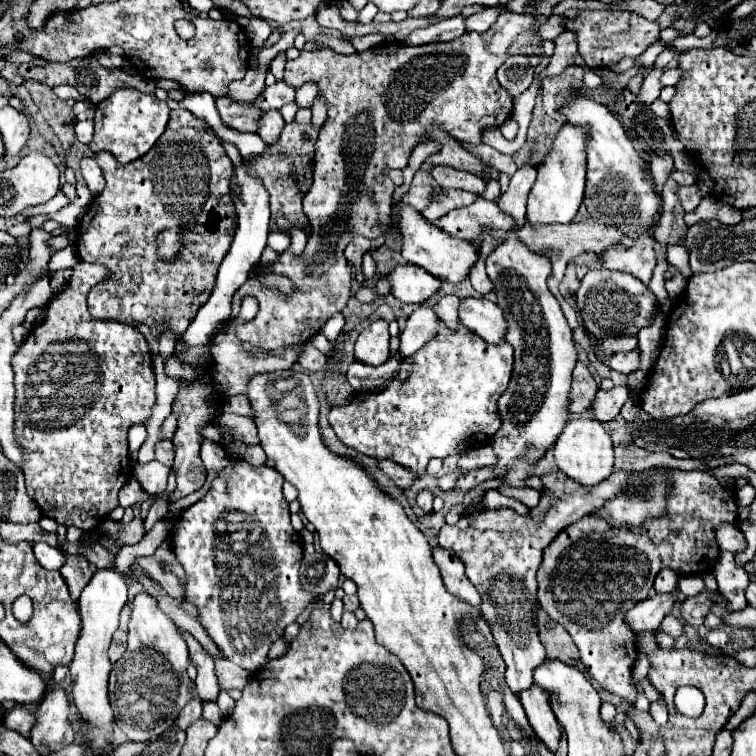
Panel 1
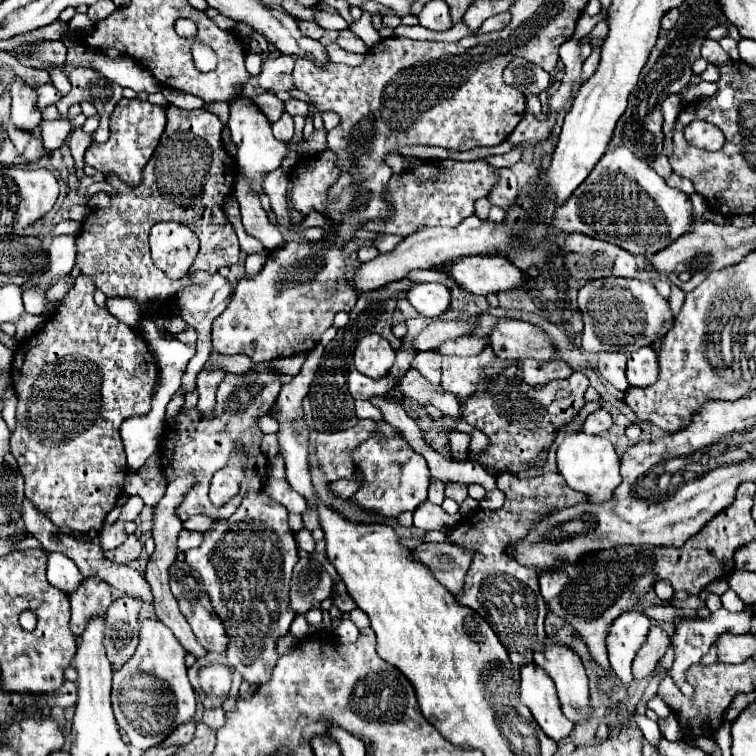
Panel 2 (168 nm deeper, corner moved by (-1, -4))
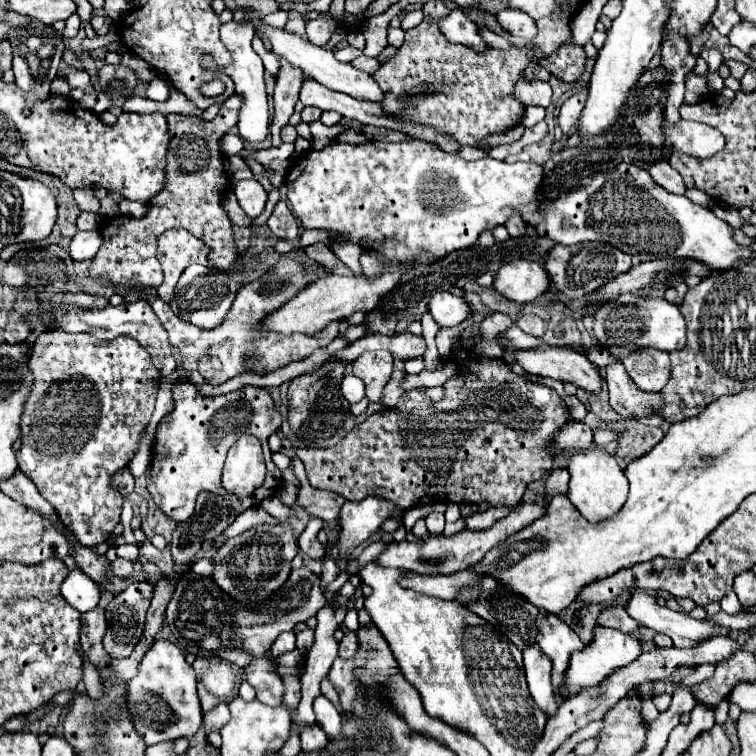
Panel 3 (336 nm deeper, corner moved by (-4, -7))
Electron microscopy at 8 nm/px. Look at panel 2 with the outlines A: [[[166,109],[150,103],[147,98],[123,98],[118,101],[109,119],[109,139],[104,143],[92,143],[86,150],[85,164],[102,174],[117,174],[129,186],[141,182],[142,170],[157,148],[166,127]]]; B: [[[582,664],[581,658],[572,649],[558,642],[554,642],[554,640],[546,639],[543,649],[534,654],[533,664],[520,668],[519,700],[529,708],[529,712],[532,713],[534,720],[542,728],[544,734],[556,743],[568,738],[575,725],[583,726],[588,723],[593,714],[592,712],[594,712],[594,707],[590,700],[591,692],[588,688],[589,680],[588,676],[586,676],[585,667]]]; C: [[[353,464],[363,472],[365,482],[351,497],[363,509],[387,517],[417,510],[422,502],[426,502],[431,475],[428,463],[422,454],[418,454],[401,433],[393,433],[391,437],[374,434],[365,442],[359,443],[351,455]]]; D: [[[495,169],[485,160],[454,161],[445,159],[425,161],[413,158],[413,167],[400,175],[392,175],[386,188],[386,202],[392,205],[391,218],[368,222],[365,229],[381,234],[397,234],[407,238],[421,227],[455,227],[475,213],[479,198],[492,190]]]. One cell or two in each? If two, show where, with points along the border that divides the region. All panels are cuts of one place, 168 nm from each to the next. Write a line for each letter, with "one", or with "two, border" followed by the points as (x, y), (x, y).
A: one
B: two, border (532, 664), (537, 665), (553, 682), (560, 711), (574, 725)
C: one
D: one

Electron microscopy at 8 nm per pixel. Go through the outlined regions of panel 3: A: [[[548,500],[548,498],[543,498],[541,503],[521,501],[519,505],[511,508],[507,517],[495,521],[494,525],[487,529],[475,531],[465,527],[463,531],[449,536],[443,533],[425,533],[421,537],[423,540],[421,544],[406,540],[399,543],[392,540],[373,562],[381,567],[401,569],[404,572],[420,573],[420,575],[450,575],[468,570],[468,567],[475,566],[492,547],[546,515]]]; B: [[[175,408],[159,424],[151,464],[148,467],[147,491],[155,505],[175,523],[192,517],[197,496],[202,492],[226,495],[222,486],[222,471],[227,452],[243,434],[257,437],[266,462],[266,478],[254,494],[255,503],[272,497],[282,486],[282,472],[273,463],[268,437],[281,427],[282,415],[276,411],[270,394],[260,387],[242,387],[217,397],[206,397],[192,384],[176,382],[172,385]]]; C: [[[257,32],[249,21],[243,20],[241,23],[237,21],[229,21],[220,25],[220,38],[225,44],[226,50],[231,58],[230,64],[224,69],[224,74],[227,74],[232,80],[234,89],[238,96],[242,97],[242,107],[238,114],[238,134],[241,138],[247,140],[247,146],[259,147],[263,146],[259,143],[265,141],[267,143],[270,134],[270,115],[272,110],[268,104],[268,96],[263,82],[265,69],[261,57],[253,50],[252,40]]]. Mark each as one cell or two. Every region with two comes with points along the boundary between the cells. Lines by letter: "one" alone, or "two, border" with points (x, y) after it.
A: one
B: one
C: one

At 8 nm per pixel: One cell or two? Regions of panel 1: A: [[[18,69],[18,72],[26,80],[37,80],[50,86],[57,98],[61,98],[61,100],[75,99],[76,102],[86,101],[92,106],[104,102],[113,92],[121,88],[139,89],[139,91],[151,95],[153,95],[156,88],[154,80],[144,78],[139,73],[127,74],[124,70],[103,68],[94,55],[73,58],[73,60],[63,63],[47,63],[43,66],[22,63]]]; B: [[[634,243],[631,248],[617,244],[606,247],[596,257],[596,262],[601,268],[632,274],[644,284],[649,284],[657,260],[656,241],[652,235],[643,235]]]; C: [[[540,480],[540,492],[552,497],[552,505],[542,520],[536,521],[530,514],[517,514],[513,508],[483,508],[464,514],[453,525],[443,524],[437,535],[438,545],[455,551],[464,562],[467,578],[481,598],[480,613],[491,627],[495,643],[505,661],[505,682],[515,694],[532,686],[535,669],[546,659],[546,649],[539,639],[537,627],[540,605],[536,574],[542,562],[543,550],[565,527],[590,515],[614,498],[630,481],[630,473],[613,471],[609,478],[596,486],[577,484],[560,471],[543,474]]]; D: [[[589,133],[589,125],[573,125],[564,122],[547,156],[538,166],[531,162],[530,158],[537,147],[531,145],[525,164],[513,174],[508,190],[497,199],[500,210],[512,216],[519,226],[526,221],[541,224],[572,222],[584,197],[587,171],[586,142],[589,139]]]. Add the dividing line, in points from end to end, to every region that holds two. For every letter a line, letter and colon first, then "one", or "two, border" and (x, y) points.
A: two, border (51, 88), (60, 83), (67, 83), (89, 101)
B: one
C: one
D: two, border (538, 166), (535, 181), (530, 188), (526, 201), (526, 220)

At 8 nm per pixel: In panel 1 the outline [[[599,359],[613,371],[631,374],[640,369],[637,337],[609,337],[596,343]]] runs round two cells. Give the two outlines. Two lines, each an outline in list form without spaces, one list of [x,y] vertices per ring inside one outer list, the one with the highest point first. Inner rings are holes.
[[[609,337],[596,343],[598,354],[612,357],[613,354],[630,352],[638,347],[637,337]]]
[[[638,348],[626,353],[613,354],[612,357],[599,354],[599,359],[613,371],[631,374],[640,369],[640,351]]]

